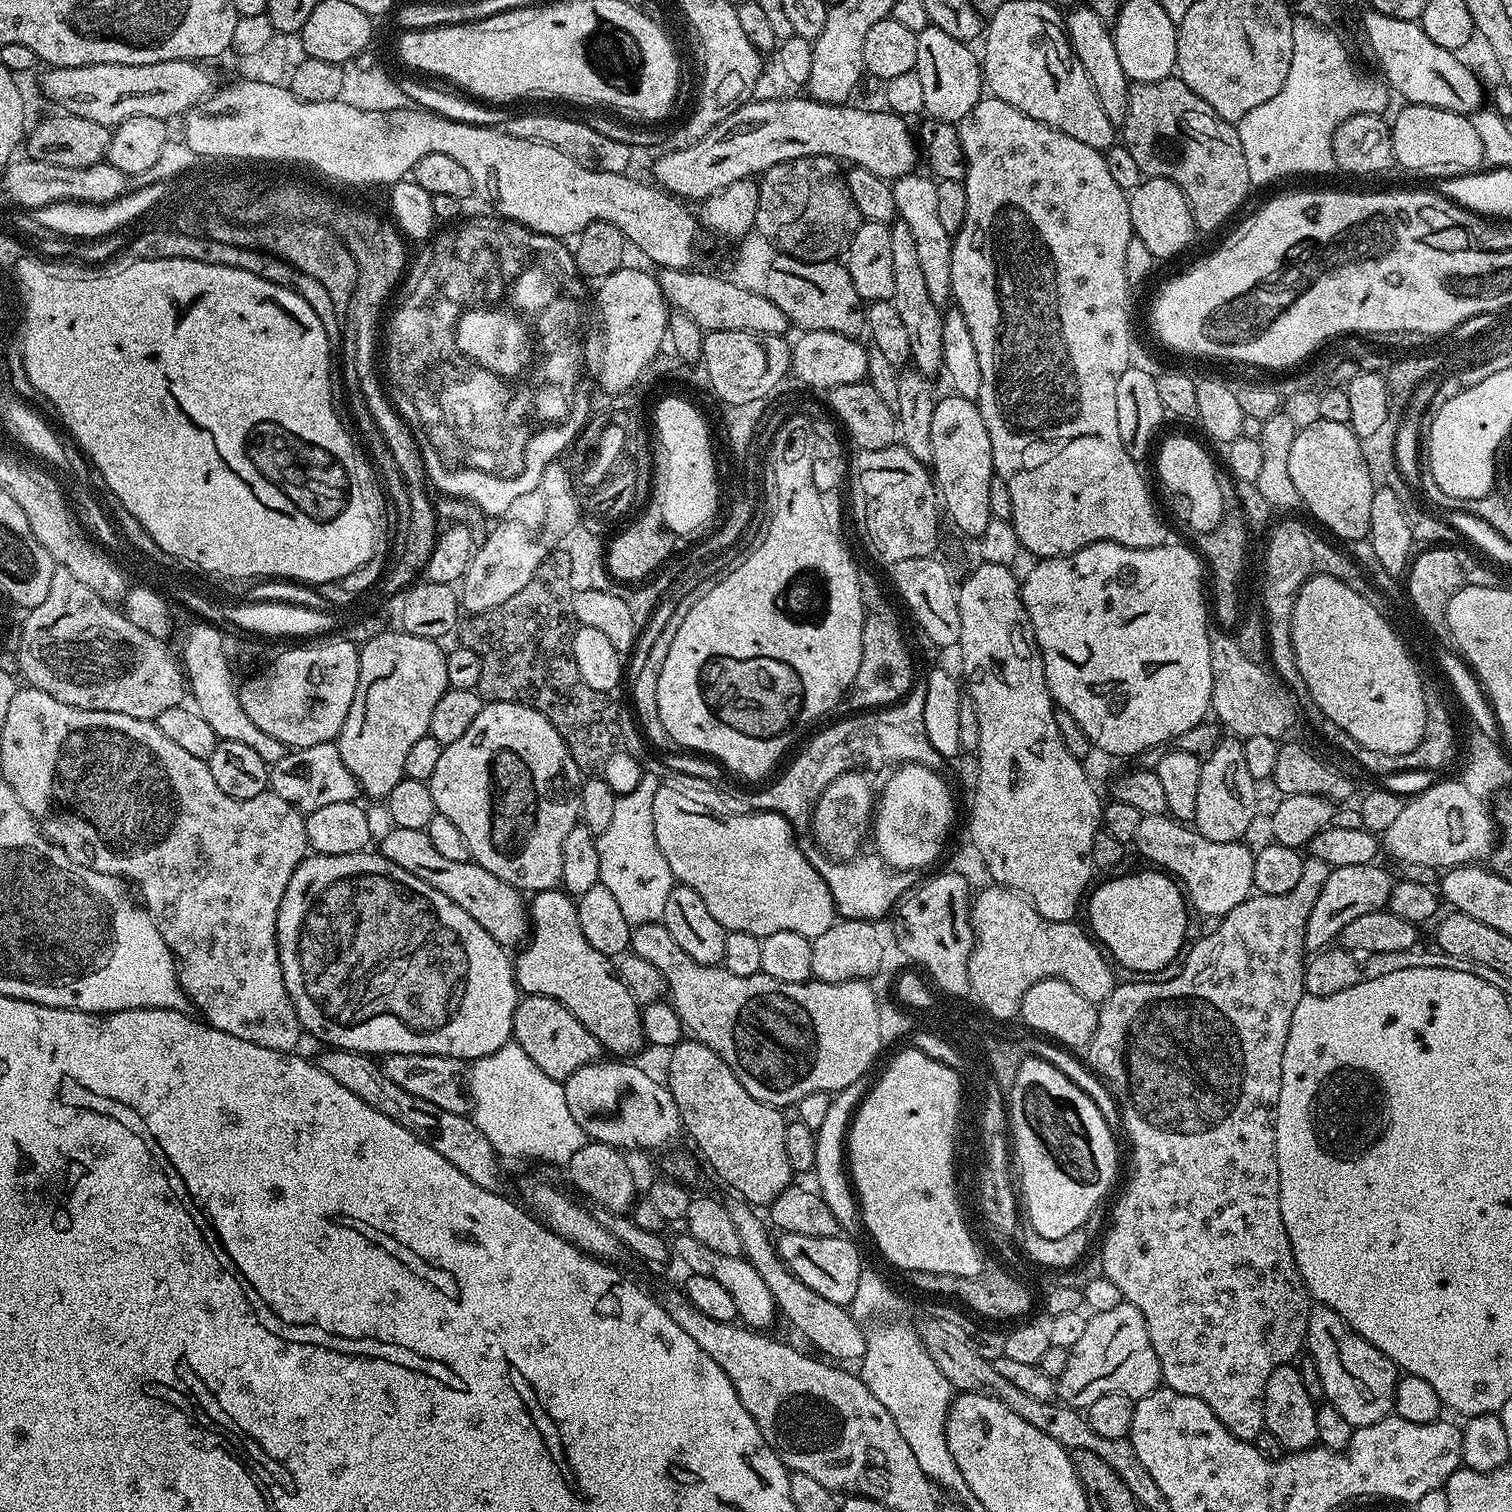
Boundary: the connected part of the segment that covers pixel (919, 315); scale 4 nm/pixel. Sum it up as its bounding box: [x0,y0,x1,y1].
[890,219,944,378]

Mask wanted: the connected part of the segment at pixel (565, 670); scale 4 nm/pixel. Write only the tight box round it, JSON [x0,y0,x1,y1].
[458,554,646,794]

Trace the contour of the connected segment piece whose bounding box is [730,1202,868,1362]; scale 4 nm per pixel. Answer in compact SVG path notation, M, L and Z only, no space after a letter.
M736 1202L730 1207L730 1218L734 1218L734 1226L738 1226L738 1239L742 1241L744 1259L750 1262L750 1266L754 1266L754 1270L758 1270L758 1274L762 1274L762 1282L766 1282L766 1287L770 1289L779 1315L783 1319L785 1316L817 1348L815 1351L821 1357L832 1362L860 1361L868 1349L868 1337L861 1321L857 1320L845 1305L826 1302L822 1294L814 1294L814 1290L810 1290L806 1282L799 1280L784 1265L782 1258L776 1253L773 1237L768 1237L769 1225L762 1216L760 1221L756 1212L759 1211L754 1210L753 1205L749 1203Z

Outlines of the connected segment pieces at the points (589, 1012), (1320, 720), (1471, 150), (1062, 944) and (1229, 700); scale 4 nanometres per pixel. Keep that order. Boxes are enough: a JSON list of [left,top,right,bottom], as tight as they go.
[[514,887,646,1058],[1262,520,1352,730],[1390,103,1484,172],[968,887,1118,1020],[1210,635,1284,738]]

